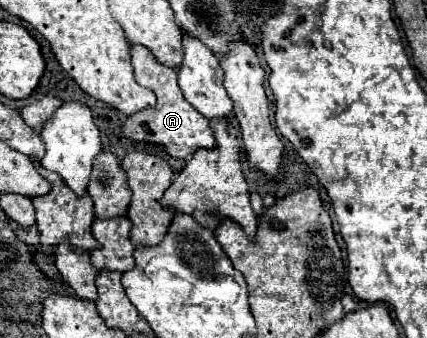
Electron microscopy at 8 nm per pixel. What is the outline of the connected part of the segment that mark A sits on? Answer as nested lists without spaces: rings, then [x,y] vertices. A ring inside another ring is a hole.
[[[132,46],[132,66],[134,66],[134,74],[140,78],[140,86],[152,90],[158,98],[158,104],[154,108],[148,108],[140,114],[126,118],[126,122],[122,124],[124,136],[128,136],[134,142],[164,146],[164,152],[176,160],[184,160],[192,156],[198,148],[206,148],[206,150],[216,148],[216,138],[210,128],[210,122],[186,102],[176,82],[176,72],[172,68],[166,68],[160,62],[156,62],[154,56],[148,52],[148,48],[142,46]]]

